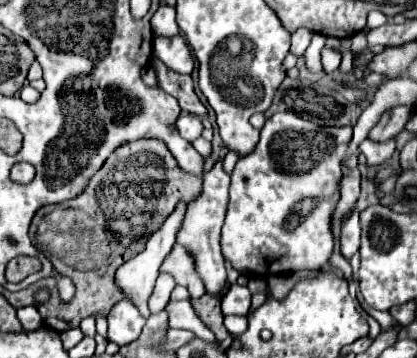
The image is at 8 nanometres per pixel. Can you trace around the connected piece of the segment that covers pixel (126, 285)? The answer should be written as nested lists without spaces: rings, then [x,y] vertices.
[[[181,202],[179,208],[165,220],[165,224],[149,238],[145,250],[143,250],[141,254],[137,254],[135,258],[131,258],[129,262],[125,262],[123,266],[119,266],[119,270],[117,270],[117,274],[115,274],[115,278],[117,278],[115,282],[119,284],[119,290],[127,296],[129,302],[135,304],[135,308],[137,308],[145,318],[149,316],[147,300],[149,300],[149,296],[151,296],[151,288],[155,286],[155,280],[157,280],[157,276],[159,276],[159,268],[161,268],[165,256],[171,252],[171,248],[173,248],[173,244],[175,244],[175,238],[177,238],[177,232],[179,232],[179,228],[181,228],[181,224],[183,224],[183,218],[185,218],[185,204]]]

